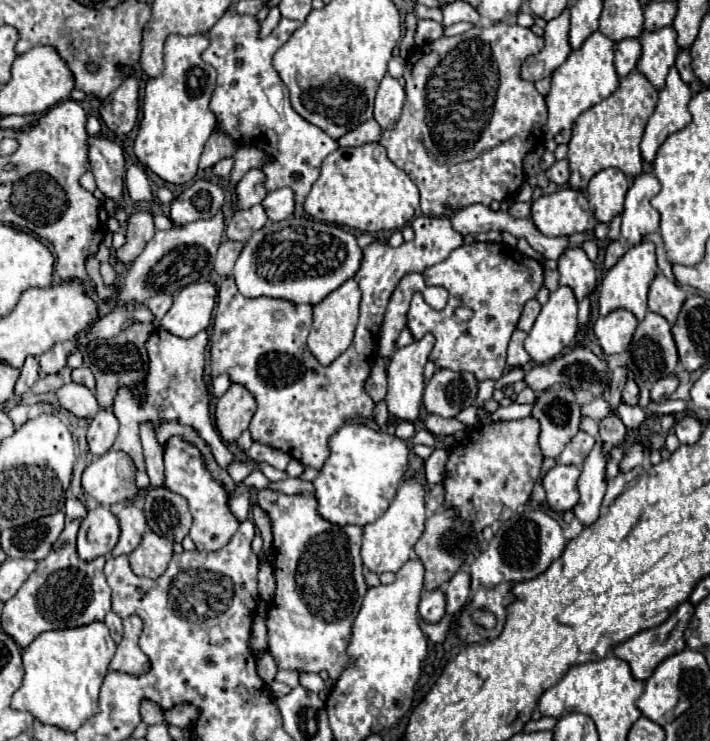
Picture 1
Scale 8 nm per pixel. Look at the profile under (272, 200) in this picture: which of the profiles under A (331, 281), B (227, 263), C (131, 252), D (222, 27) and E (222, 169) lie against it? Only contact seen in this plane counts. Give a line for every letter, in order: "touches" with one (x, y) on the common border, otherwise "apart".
A: touches (282, 219)
B: apart
C: apart
D: touches (291, 190)
E: apart

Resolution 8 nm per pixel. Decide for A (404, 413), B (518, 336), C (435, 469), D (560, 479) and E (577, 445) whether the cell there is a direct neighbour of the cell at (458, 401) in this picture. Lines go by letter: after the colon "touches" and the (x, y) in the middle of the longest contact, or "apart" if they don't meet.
A: touches (422, 394)
B: apart
C: apart
D: apart
E: apart

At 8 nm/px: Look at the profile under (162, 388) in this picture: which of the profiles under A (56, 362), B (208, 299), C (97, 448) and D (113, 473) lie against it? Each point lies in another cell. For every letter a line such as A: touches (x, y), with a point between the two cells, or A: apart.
A: apart
B: touches (179, 335)
C: touches (118, 423)
D: touches (127, 454)

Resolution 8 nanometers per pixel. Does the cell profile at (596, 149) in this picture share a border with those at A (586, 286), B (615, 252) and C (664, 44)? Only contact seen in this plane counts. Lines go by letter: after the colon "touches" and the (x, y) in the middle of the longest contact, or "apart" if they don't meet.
A: apart
B: apart
C: touches (647, 78)

